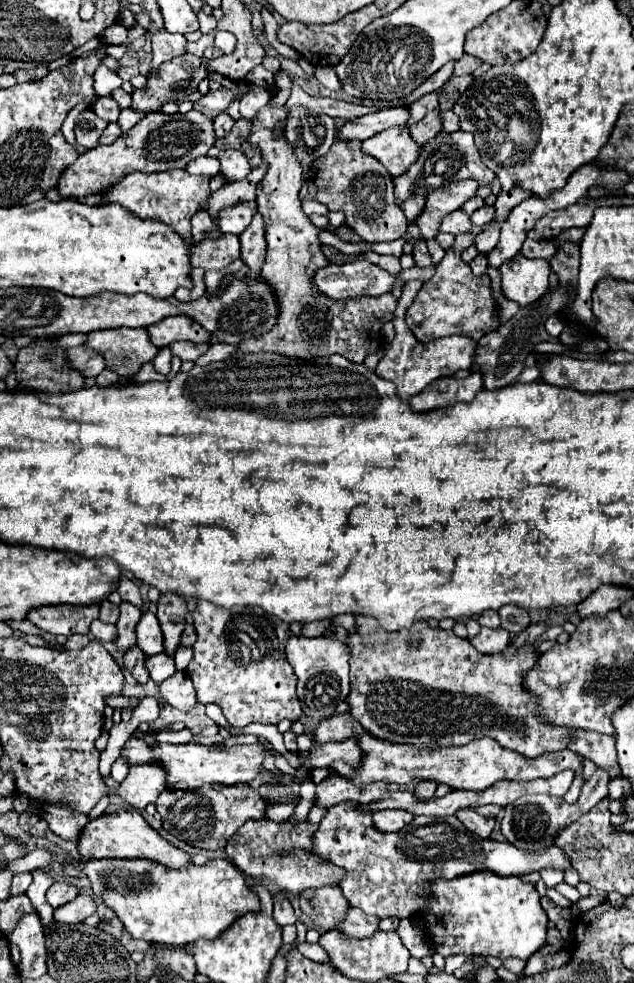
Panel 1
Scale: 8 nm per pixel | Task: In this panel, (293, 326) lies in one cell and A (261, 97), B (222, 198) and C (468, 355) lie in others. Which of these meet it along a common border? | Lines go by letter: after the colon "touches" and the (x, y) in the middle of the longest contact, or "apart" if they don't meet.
A: touches (261, 109)
B: touches (262, 178)
C: touches (394, 310)

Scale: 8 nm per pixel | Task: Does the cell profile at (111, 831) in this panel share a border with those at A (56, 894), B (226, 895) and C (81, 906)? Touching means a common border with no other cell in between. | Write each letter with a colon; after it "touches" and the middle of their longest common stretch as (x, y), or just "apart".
A: apart
B: touches (140, 858)
C: apart

